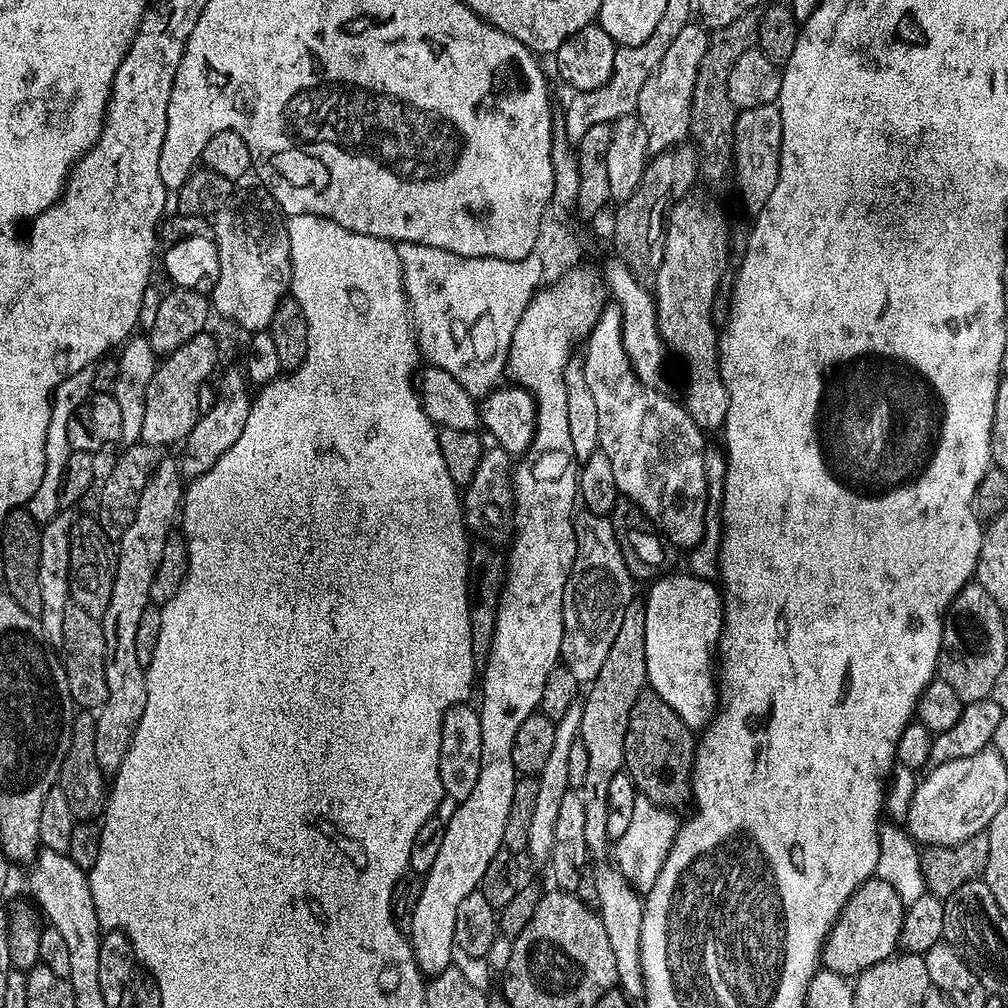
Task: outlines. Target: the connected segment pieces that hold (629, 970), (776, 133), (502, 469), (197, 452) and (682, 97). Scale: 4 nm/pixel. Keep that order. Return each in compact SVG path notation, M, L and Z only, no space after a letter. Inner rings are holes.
M615 866L598 869L597 872L594 872L594 879L599 893L598 915L602 926L606 926L610 947L614 949L614 963L618 965L616 983L620 991L625 992L628 997L643 997L644 975L640 957L640 939L642 938L644 902L641 893L629 884L628 879Z
M776 104L746 108L737 115L732 135L731 163L734 165L734 176L736 172L736 188L740 191L740 200L749 208L749 213L760 212L762 206L770 202L770 194L774 194L774 186L778 186L781 150L782 114Z
M495 446L485 447L482 458L478 462L478 470L474 470L474 478L462 492L462 507L467 531L473 537L493 546L507 545L514 531L513 471L514 457L510 453Z
M241 367L228 369L216 382L217 396L214 407L208 412L201 414L199 419L187 438L182 442L182 458L179 457L181 475L188 480L196 479L210 470L218 457L234 446L240 434L242 427L249 418L252 396L249 392L250 382Z
M689 22L678 30L674 42L662 54L662 62L646 78L642 86L642 94L638 94L638 106L635 115L640 117L642 126L646 130L649 153L657 154L668 148L685 143L692 127L692 95L694 82L698 74L698 66L702 58L706 58L709 29L700 22Z

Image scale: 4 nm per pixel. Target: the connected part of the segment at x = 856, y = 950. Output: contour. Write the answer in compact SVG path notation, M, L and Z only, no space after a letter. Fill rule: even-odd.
M878 878L867 880L842 906L838 918L832 923L824 939L823 967L839 976L855 978L870 966L897 955L906 905L898 898L898 890Z

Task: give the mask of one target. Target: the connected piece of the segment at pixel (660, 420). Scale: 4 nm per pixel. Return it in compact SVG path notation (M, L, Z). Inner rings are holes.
M606 306L602 309L598 322L586 338L583 348L582 363L586 382L590 385L598 409L599 451L604 452L606 458L610 458L610 466L614 469L614 482L618 486L620 496L632 501L656 531L677 549L693 548L705 536L706 521L710 516L708 504L704 501L705 433L696 425L694 418L690 418L683 403L676 401L675 404L670 397L663 396L656 388L651 388L647 384L649 381L637 374L632 359L624 349L624 313L619 307Z

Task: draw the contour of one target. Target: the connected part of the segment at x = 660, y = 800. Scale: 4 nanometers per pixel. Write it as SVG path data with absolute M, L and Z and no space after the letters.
M651 690L641 692L630 710L630 726L626 730L623 771L636 783L636 791L659 808L689 807L692 800L692 763L696 757L693 729L687 728L680 718Z

